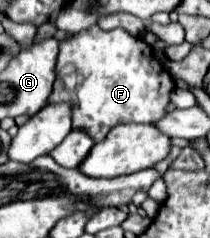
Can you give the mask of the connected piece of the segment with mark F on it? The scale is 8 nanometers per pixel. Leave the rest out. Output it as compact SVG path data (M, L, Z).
M98 25L72 35L60 43L60 55L56 65L56 81L48 103L66 103L72 109L74 127L84 127L94 141L106 137L106 133L120 123L154 123L166 113L168 95L174 89L172 75L152 57L152 47L140 37L126 33L124 29L104 31Z

